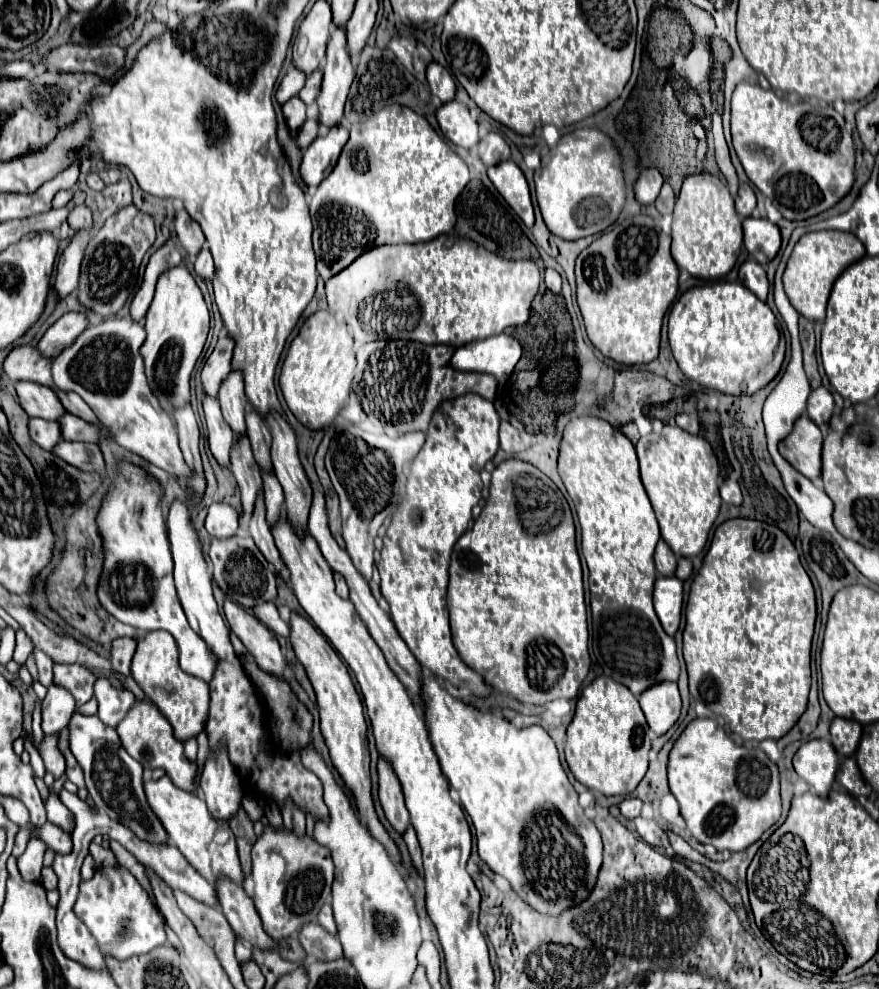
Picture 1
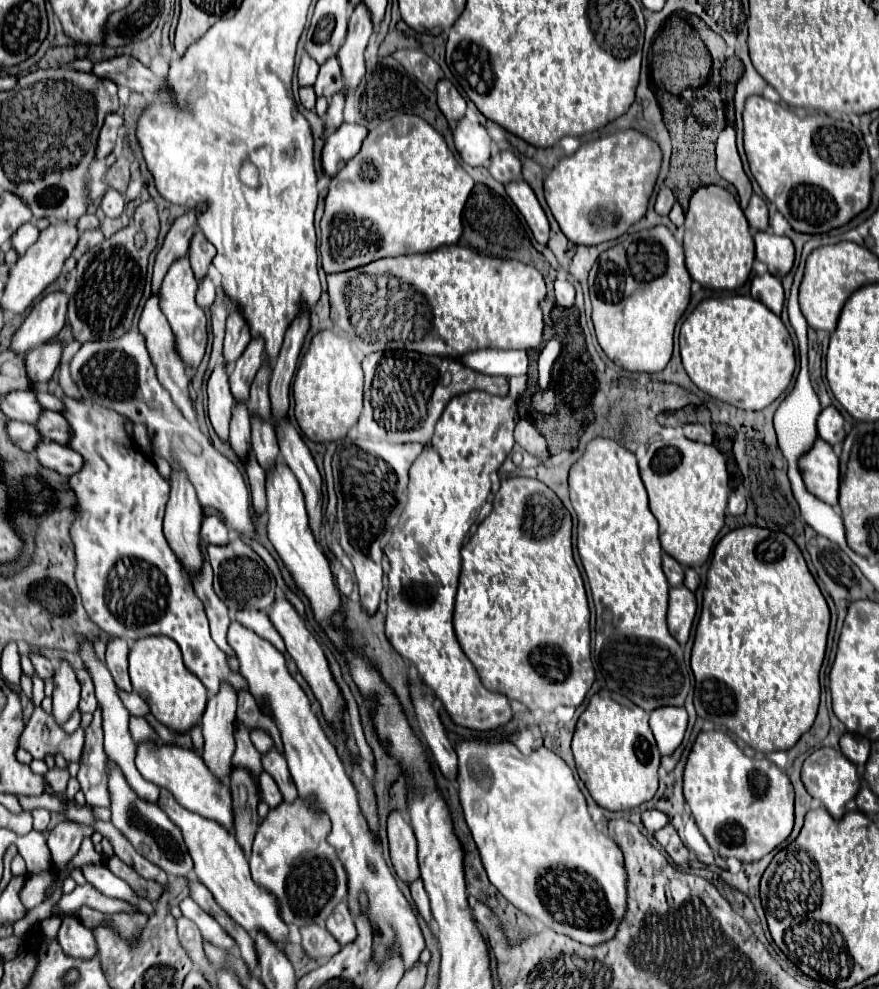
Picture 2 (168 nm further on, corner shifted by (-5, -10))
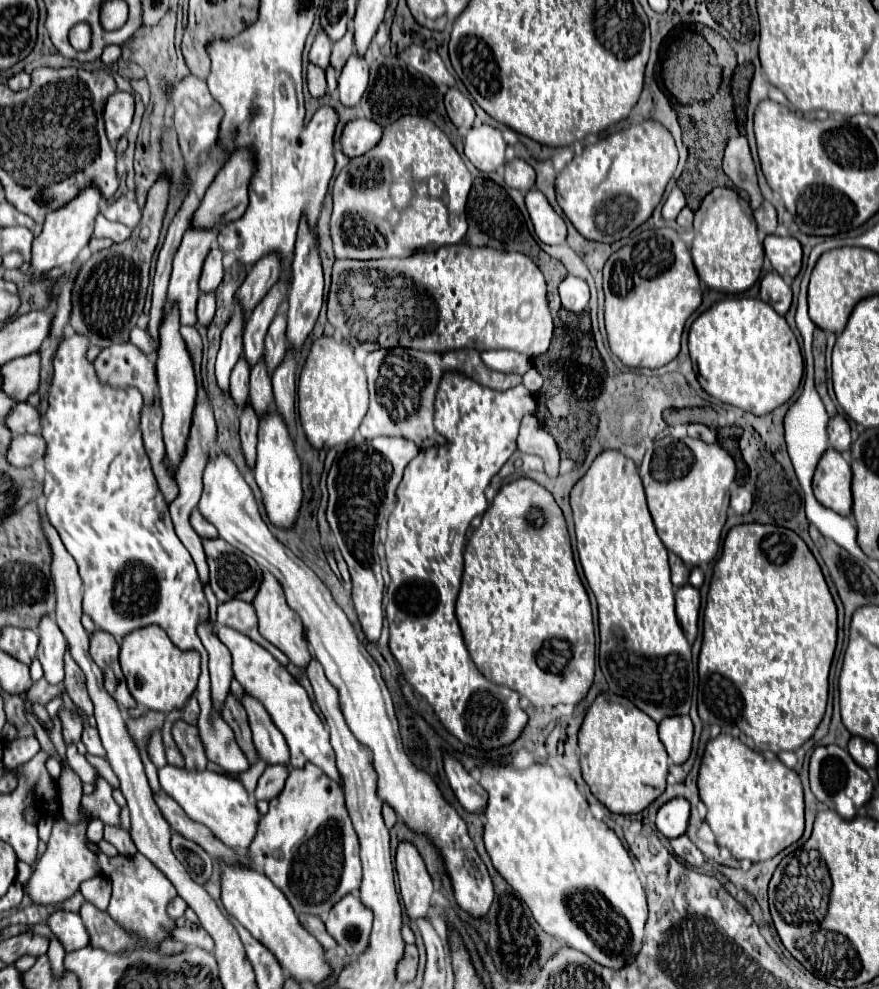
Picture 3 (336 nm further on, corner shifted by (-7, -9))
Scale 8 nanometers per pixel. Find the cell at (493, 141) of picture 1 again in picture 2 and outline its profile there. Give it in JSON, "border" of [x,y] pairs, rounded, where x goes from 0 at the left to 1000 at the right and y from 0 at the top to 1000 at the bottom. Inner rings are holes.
{"border":[[[572,153],[561,159],[561,163],[556,167],[556,175],[572,187],[581,185],[581,183],[590,183],[593,181],[593,163],[581,153]]]}

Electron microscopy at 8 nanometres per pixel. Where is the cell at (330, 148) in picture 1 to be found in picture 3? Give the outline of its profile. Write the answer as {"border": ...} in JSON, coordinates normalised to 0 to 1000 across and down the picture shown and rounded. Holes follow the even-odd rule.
{"border":[[[406,119],[392,125],[388,135],[388,152],[395,160],[406,160],[422,152],[433,142],[433,127],[418,119]]]}

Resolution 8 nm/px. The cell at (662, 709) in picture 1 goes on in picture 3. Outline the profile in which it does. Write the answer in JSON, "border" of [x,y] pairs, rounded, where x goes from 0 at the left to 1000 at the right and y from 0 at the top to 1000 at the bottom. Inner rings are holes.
{"border":[[[784,724],[754,726],[750,730],[750,746],[766,772],[777,772],[786,760],[788,730]]]}

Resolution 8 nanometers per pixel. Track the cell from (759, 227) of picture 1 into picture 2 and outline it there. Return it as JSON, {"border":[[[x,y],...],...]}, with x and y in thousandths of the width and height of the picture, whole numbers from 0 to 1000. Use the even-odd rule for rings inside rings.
{"border":[[[875,234],[859,238],[861,262],[875,270],[875,276],[891,282],[904,264],[904,252],[898,240],[886,240]]]}

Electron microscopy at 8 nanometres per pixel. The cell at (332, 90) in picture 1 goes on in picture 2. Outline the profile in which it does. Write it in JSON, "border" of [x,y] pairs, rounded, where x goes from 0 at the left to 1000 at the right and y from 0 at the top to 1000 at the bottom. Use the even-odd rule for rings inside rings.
{"border":[[[413,1],[404,7],[399,19],[397,19],[397,31],[395,31],[395,39],[390,43],[390,48],[386,50],[383,58],[390,70],[390,80],[392,80],[392,88],[395,92],[404,92],[404,88],[408,86],[411,78],[415,76],[415,60],[413,60],[413,52],[418,48],[420,37],[424,35],[424,27],[422,27],[422,17],[418,15],[418,7],[413,7]]]}

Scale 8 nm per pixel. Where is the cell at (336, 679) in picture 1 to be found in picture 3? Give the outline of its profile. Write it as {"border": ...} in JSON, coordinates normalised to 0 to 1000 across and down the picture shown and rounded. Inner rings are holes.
{"border":[[[299,578],[299,590],[297,590],[297,597],[292,599],[292,605],[288,607],[288,613],[290,613],[292,625],[295,625],[295,639],[308,651],[313,651],[320,659],[324,659],[327,665],[336,673],[347,677],[352,673],[352,669],[356,667],[356,661],[354,661],[354,657],[349,653],[349,647],[347,647],[347,641],[345,641],[345,633],[342,633],[342,625],[338,625],[338,621],[329,615],[320,590],[306,578]]]}

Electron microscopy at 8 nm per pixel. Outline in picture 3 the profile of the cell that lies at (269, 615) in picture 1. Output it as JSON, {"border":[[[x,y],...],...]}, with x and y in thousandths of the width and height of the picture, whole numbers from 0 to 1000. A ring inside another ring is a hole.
{"border":[[[274,607],[249,611],[249,615],[247,615],[247,631],[272,637],[274,641],[283,643],[286,647],[290,647],[292,651],[304,655],[322,673],[329,671],[329,665],[295,641],[295,629],[292,629],[292,621],[290,621],[288,611],[281,611],[281,609],[274,609]]]}

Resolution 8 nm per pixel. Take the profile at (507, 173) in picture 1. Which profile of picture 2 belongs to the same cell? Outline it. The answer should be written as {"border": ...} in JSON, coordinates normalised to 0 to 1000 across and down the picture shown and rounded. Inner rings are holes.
{"border":[[[597,183],[577,185],[575,191],[577,191],[577,197],[584,201],[584,205],[588,207],[588,211],[593,213],[593,217],[597,219],[602,232],[606,234],[606,240],[609,240],[615,248],[622,248],[627,230],[625,230],[622,217],[620,217],[618,209],[613,207],[606,191],[604,191]]]}

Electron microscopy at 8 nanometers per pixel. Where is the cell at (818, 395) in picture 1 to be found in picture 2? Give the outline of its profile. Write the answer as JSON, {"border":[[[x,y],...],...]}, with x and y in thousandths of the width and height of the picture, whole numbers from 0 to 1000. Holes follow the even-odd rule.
{"border":[[[945,410],[941,414],[934,416],[932,426],[929,426],[929,434],[932,434],[932,442],[939,444],[943,450],[952,450],[959,448],[961,444],[961,434],[959,434],[961,426],[957,422],[957,418]]]}

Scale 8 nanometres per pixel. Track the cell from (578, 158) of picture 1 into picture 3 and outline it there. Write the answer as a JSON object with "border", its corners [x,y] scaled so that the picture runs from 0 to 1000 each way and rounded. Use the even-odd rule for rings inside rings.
{"border":[[[745,121],[720,125],[718,129],[700,133],[681,142],[679,146],[666,148],[666,152],[659,158],[654,158],[634,176],[634,182],[631,182],[634,206],[638,208],[638,212],[643,214],[643,218],[650,222],[650,226],[656,231],[661,239],[677,245],[706,243],[716,239],[727,226],[732,226],[741,218],[745,208],[752,204],[757,188],[770,170],[770,162],[772,162],[772,156],[768,150],[768,142],[757,127],[752,127]]]}

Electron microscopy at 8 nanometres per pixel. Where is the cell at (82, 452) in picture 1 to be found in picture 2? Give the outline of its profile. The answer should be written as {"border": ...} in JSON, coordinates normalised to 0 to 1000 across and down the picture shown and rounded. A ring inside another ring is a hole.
{"border":[[[47,446],[44,452],[40,452],[42,464],[49,472],[65,476],[67,480],[83,480],[90,476],[90,472],[94,470],[94,464],[90,458],[85,458],[83,454],[78,454],[76,450],[67,450],[67,448],[58,448],[58,446]]]}

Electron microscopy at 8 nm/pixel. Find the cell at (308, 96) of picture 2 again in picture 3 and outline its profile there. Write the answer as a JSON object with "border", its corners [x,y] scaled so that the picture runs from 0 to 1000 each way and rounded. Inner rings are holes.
{"border":[[[352,65],[349,67],[349,89],[352,89],[352,95],[356,99],[367,99],[370,97],[370,71],[365,71],[363,67],[356,67]]]}

